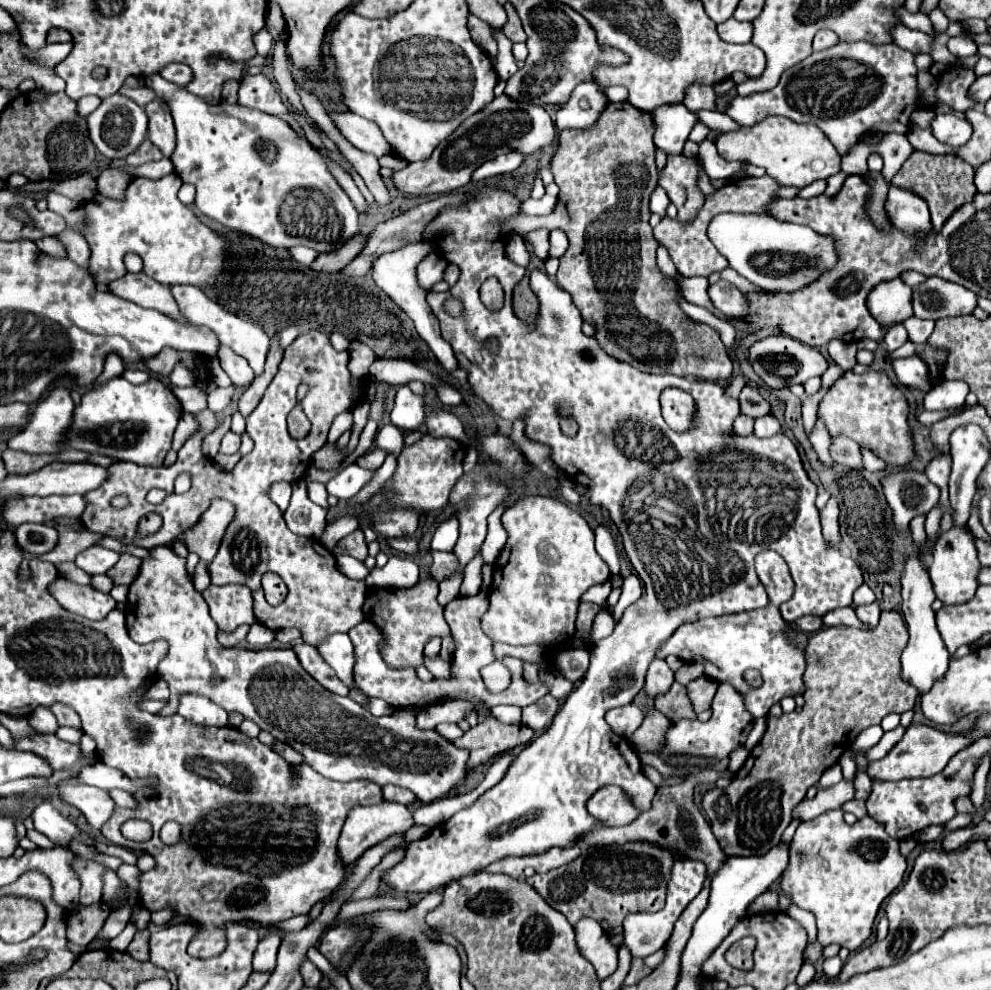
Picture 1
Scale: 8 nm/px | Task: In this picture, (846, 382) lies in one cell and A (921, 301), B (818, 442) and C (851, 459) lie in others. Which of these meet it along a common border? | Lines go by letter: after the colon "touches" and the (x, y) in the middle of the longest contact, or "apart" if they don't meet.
A: apart
B: touches (825, 425)
C: touches (848, 438)

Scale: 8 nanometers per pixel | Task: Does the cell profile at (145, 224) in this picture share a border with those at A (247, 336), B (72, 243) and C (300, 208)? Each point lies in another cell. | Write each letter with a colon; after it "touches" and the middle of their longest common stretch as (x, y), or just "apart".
A: touches (190, 284)
B: touches (90, 250)
C: touches (178, 176)

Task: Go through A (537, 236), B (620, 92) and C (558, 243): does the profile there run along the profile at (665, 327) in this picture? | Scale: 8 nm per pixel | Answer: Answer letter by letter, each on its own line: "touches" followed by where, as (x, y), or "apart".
A: touches (537, 228)
B: touches (618, 102)
C: touches (566, 238)

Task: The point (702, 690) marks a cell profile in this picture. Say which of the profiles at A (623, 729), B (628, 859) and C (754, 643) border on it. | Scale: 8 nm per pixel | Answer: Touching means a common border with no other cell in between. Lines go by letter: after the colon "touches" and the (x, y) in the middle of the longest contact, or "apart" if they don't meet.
A: apart
B: apart
C: touches (710, 677)

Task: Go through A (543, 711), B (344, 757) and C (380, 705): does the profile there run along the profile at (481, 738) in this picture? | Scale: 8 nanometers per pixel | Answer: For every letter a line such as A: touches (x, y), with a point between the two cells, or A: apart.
A: touches (528, 726)
B: touches (464, 748)
C: apart

